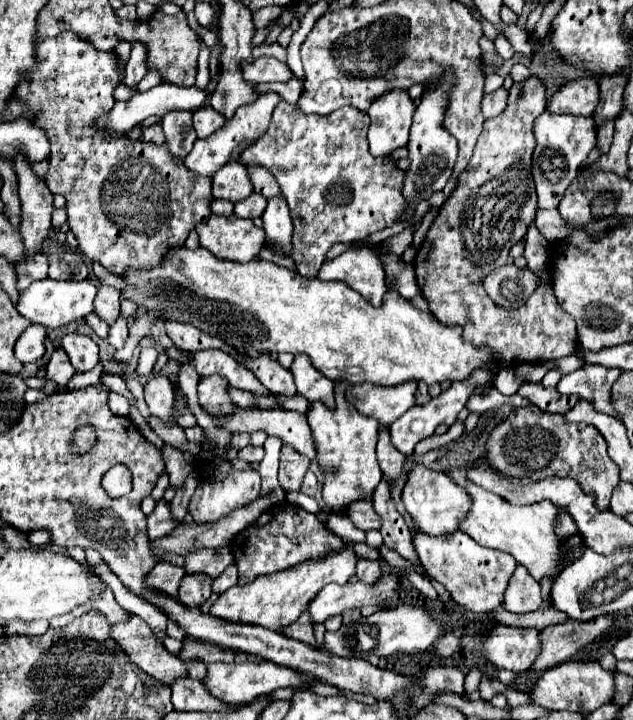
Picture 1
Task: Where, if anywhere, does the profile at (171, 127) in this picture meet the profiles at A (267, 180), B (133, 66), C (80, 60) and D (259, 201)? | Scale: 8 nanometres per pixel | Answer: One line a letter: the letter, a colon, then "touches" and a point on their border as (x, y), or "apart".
A: apart
B: apart
C: touches (171, 153)
D: apart

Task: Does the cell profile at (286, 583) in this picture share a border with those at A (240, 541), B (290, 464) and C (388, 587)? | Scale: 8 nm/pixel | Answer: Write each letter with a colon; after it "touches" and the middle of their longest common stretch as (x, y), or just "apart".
A: touches (292, 566)
B: apart
C: touches (322, 588)

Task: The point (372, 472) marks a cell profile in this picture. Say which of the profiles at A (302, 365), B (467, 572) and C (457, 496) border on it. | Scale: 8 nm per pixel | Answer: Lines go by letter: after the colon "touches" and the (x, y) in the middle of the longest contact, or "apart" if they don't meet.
A: touches (324, 403)
B: apart
C: apart

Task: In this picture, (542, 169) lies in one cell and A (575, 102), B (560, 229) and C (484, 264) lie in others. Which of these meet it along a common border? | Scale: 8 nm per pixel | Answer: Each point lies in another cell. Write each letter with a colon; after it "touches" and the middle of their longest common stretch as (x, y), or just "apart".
A: touches (567, 114)
B: touches (547, 209)
C: touches (531, 160)

